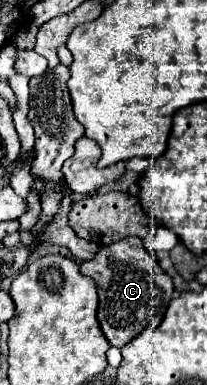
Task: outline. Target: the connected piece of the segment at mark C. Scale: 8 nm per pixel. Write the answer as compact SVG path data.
M126 237L122 241L116 241L112 245L102 245L96 255L90 261L80 263L80 273L88 275L96 281L98 285L98 323L112 347L124 347L128 345L134 337L138 337L148 325L160 325L162 317L166 313L166 307L172 299L174 285L172 279L162 271L162 267L156 263L152 253L148 251L146 243L140 237Z

